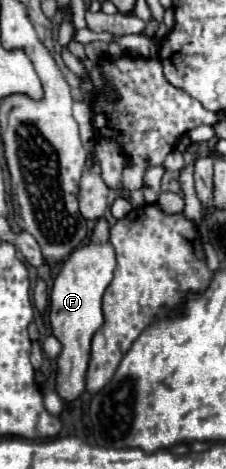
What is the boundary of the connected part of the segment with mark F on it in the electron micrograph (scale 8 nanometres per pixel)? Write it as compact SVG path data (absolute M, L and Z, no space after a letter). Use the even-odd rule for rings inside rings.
M98 220L92 244L74 250L62 264L50 294L50 328L52 336L62 344L62 352L56 360L56 392L62 402L74 402L86 390L86 370L90 362L90 342L96 330L104 324L102 316L102 296L112 282L112 272L116 268L114 250L108 244L108 222Z

